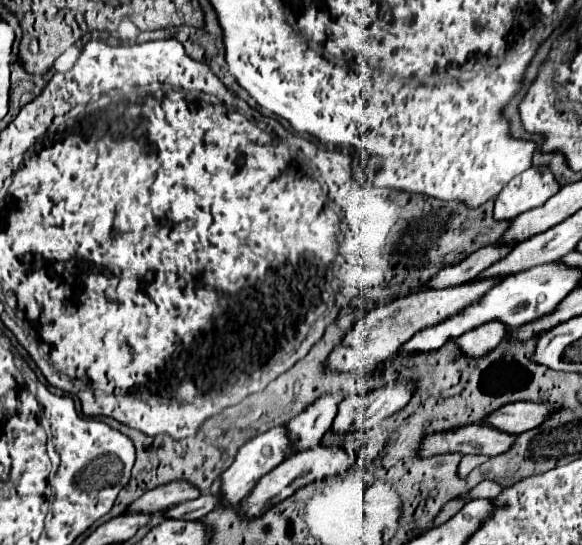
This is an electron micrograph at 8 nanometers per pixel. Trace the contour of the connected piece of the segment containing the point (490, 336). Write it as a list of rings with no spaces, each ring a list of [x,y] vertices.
[[[492,323],[492,325],[480,325],[462,337],[458,337],[458,347],[464,355],[470,353],[470,357],[482,357],[484,353],[490,353],[506,335],[504,325]]]

